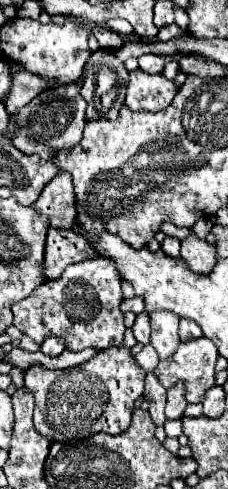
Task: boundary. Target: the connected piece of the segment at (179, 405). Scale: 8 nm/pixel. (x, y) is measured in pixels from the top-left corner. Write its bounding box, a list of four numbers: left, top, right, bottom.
[166,381,188,419]

